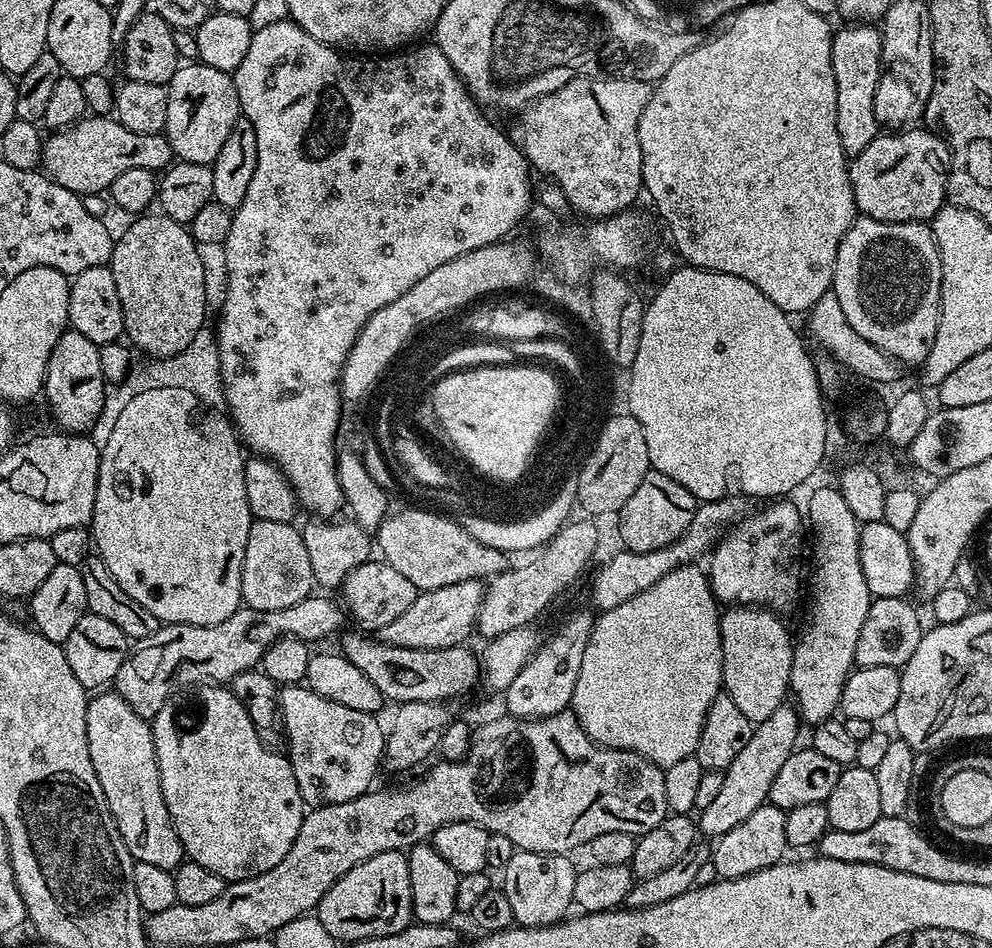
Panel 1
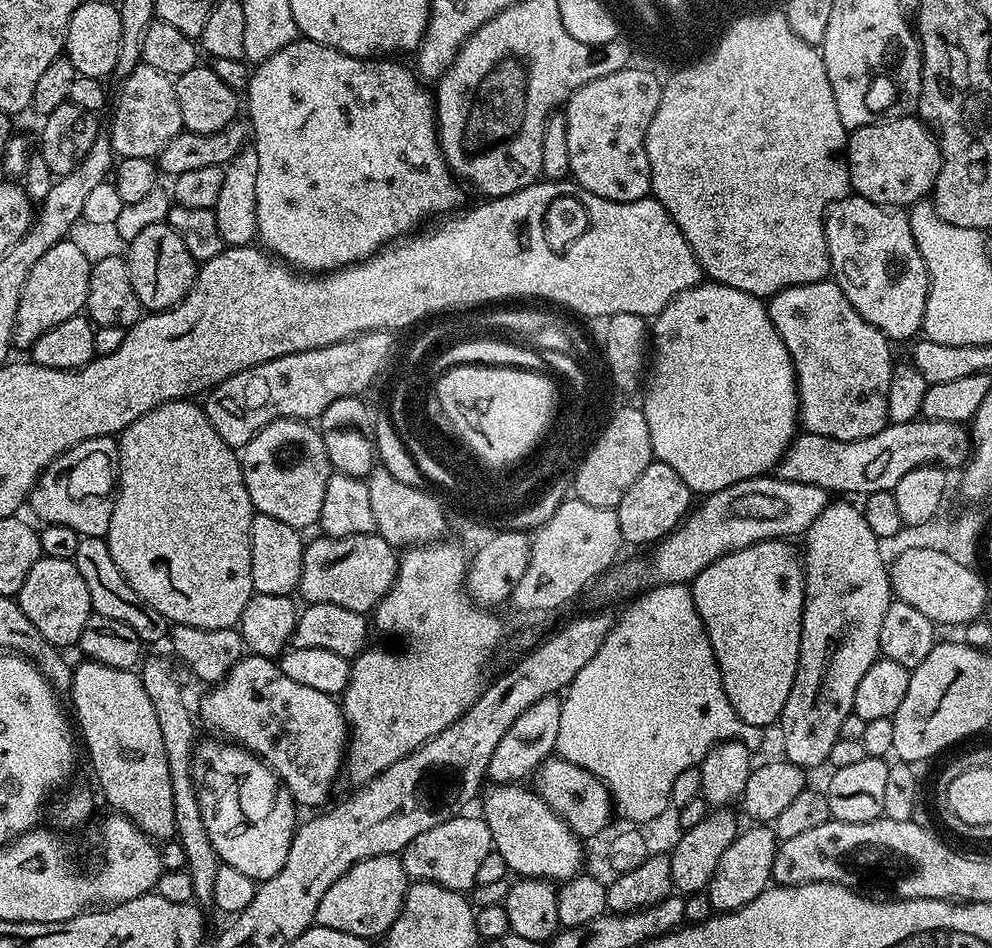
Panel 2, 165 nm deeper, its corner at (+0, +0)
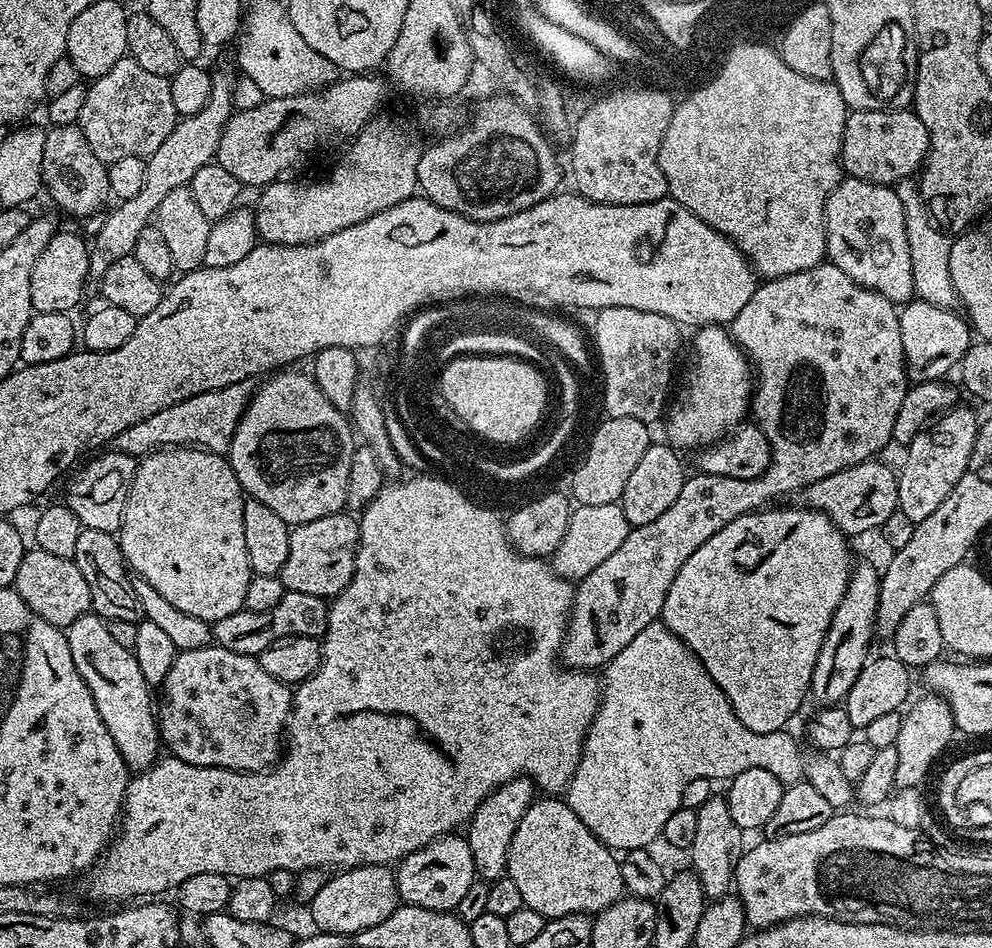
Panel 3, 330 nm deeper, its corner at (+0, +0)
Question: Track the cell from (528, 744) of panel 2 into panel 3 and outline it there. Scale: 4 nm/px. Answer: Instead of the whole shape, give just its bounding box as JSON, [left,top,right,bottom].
[466,776,538,881]

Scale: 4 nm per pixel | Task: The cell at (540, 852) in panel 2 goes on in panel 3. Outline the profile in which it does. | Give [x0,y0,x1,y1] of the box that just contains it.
[507,796,625,919]

